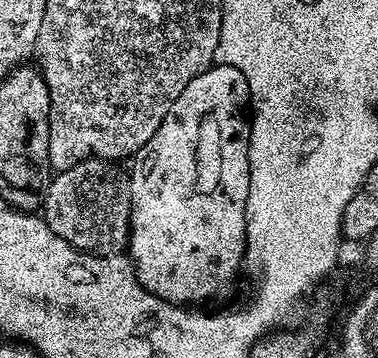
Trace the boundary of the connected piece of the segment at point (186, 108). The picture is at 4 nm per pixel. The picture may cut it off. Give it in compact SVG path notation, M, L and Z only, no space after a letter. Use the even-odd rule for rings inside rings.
M215 64L206 68L185 90L181 90L177 102L169 106L169 114L165 114L165 122L157 126L157 134L141 146L141 150L136 152L130 161L129 183L131 187L131 225L129 255L131 262L135 266L135 273L149 290L157 298L161 298L170 304L182 304L184 306L203 306L206 300L211 300L214 296L219 296L235 280L235 275L245 264L245 253L247 250L247 199L249 198L249 138L251 137L251 122L249 119L249 82L245 82L245 74L233 66Z

